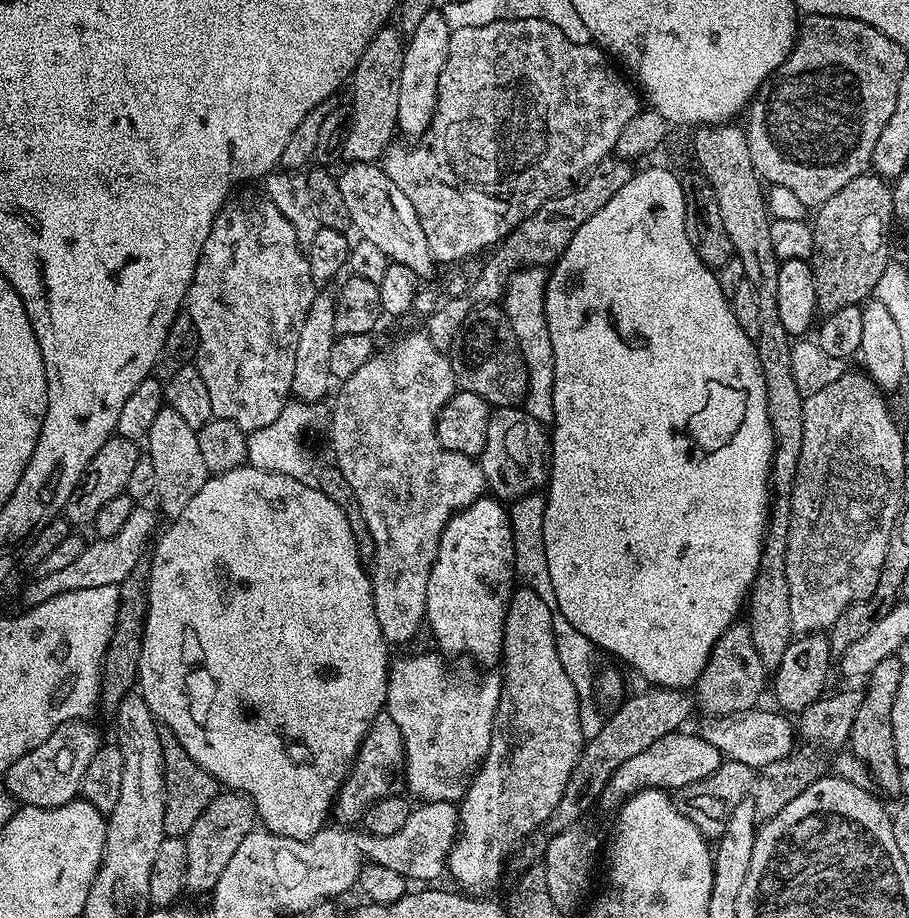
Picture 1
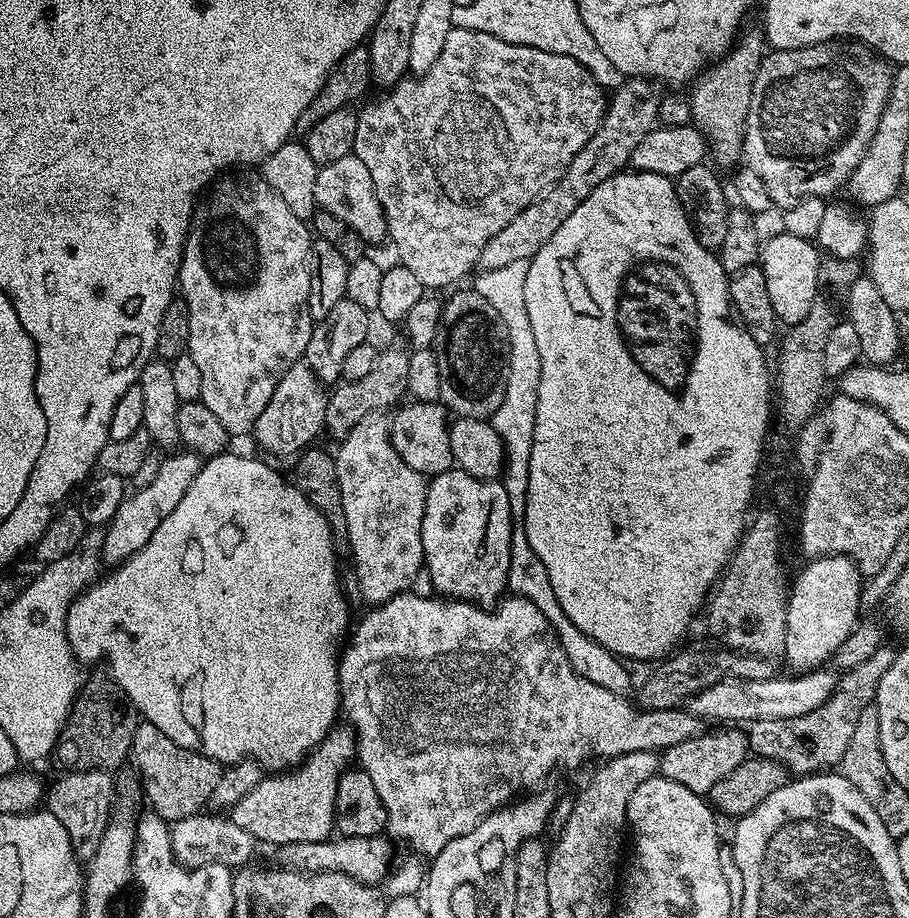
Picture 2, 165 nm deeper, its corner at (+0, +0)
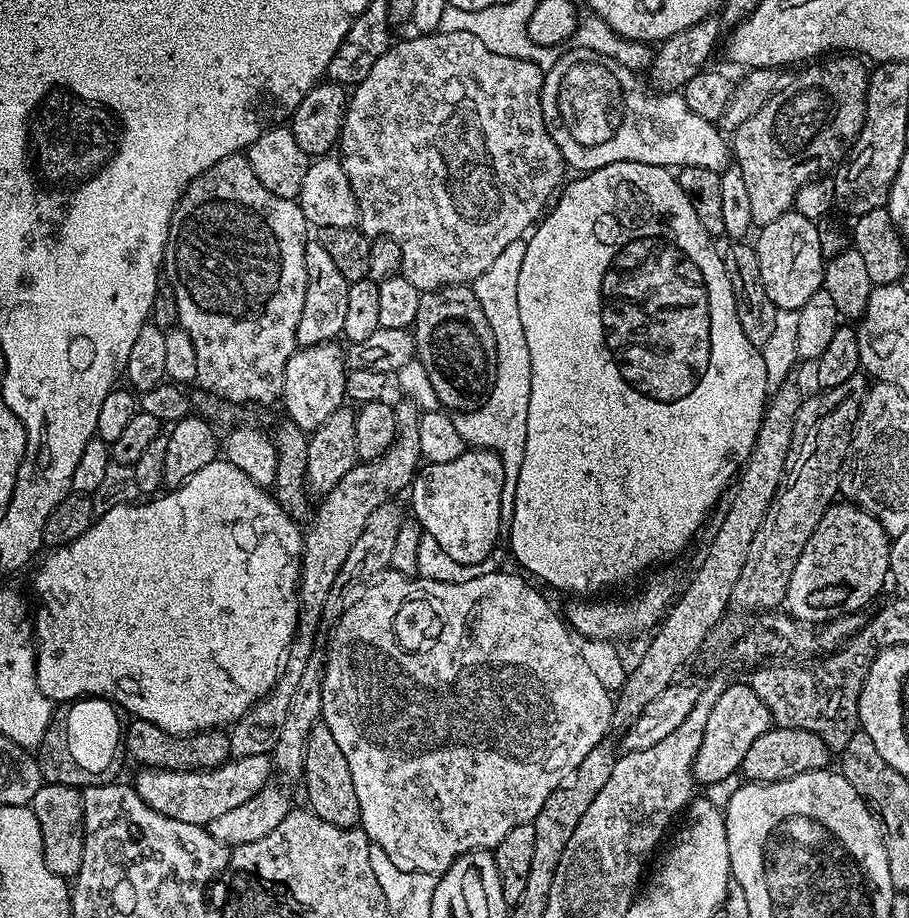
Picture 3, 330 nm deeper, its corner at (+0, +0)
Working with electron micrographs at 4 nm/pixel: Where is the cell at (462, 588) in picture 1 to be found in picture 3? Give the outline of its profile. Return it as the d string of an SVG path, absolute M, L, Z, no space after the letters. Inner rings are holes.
M472 448L458 454L458 458L450 462L437 464L425 463L414 476L410 494L412 494L412 512L421 524L423 531L428 533L446 550L457 562L466 564L482 563L487 561L496 548L496 539L501 539L502 525L502 462L498 454L489 452L486 448Z

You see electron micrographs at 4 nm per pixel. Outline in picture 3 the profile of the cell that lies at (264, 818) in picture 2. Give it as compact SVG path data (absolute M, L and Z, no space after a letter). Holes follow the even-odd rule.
M250 754L250 758L241 760L230 758L222 766L201 772L171 772L165 768L145 767L139 771L134 787L146 806L158 810L158 814L166 814L166 818L178 818L178 822L201 826L226 814L226 810L234 810L234 806L242 806L242 802L250 802L250 798L265 788L274 776L271 755L262 754Z

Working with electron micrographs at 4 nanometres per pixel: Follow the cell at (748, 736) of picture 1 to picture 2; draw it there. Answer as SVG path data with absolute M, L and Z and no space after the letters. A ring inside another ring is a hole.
M411 591L403 592L401 596L395 596L385 602L385 604L377 604L367 609L368 613L360 620L360 625L355 628L351 633L350 639L347 641L346 647L343 649L342 655L338 660L338 671L340 673L340 707L343 715L346 717L347 723L356 730L356 750L358 753L359 767L363 768L366 774L370 774L371 780L374 782L374 787L378 790L378 798L382 798L382 806L386 806L386 814L388 815L387 831L391 833L397 841L405 840L410 847L416 852L421 852L425 858L431 858L437 856L438 853L444 849L447 844L454 842L454 838L458 838L462 834L466 834L470 830L474 830L474 826L478 826L478 822L482 822L482 818L486 818L492 812L495 812L497 808L504 807L505 804L515 801L517 797L521 795L520 792L523 788L532 788L535 784L540 784L552 771L555 770L556 764L561 764L564 768L572 768L575 764L580 764L588 755L593 752L594 755L600 756L599 758L611 758L613 756L621 756L627 752L654 752L659 753L665 748L670 746L678 746L678 742L686 742L690 738L700 736L706 731L705 721L700 717L679 708L649 708L647 710L641 710L635 703L632 704L623 695L606 690L602 686L598 686L594 682L590 682L586 678L582 678L576 671L570 666L570 660L566 658L566 652L562 650L562 646L558 642L558 638L554 634L554 630L550 626L550 622L546 622L546 618L542 618L542 612L538 610L536 606L526 598L521 596L509 595L507 598L501 599L499 603L495 605L491 610L487 607L469 603L466 600L456 600L449 598L437 598L432 596L412 596Z

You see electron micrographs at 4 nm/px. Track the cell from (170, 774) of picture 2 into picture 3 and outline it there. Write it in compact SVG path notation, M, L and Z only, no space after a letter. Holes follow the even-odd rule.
M133 719L132 725L124 728L124 751L127 759L137 760L137 765L145 768L165 768L171 772L201 772L222 766L232 756L230 750L230 738L224 730L209 730L207 732L195 732L189 736L175 736L158 726L154 722Z

